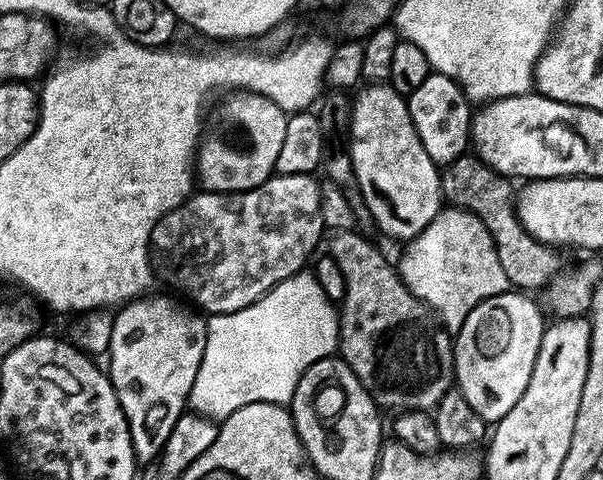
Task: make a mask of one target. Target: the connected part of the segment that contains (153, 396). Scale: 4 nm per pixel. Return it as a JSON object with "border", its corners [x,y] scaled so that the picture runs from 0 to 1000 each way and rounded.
{"border":[[[274,613],[247,619],[235,617],[209,627],[187,654],[184,708],[177,731],[177,777],[191,808],[191,825],[197,825],[204,867],[211,867],[221,940],[234,967],[255,965],[265,952],[277,925],[277,908],[284,908],[284,892],[290,892],[290,875],[308,860],[317,800],[323,800],[323,775],[330,775],[330,758],[343,725],[342,665],[318,635],[305,627],[292,629]]]}

